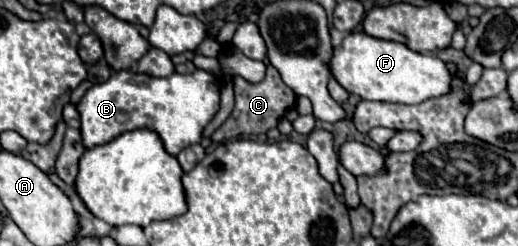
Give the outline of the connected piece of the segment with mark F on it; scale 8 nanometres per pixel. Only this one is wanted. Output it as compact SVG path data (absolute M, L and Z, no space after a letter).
M348 33L344 37L342 47L332 55L330 71L348 93L356 93L368 101L414 105L452 91L452 73L442 59L428 53L416 53L404 43L376 39L366 33Z

